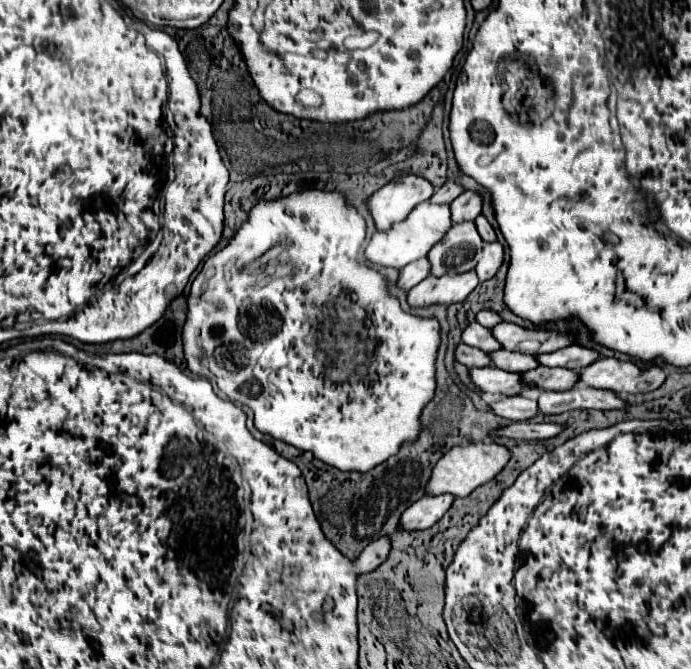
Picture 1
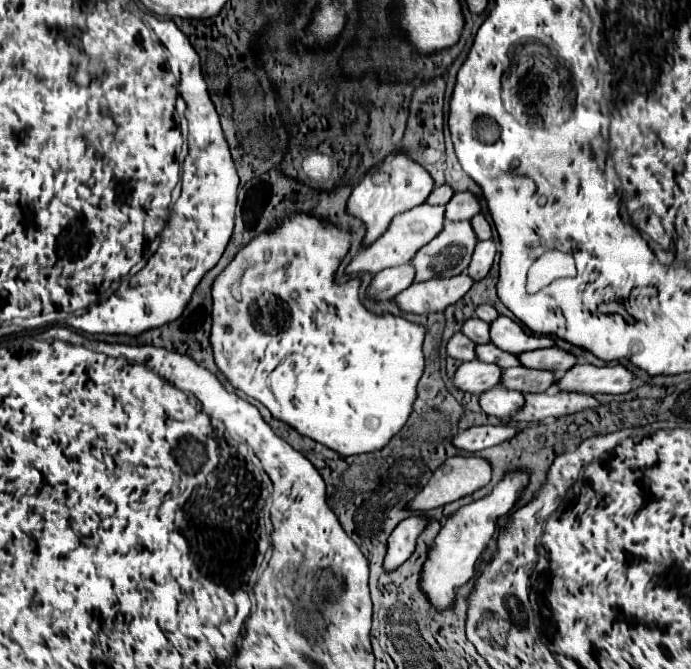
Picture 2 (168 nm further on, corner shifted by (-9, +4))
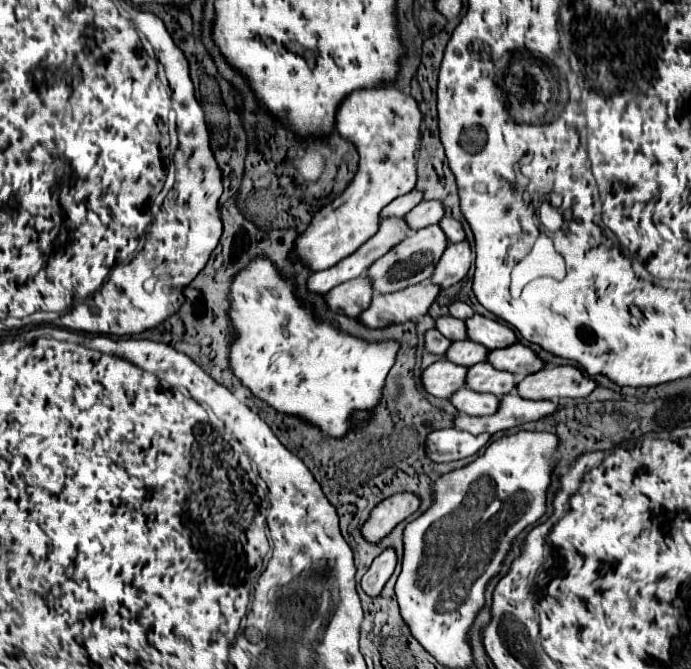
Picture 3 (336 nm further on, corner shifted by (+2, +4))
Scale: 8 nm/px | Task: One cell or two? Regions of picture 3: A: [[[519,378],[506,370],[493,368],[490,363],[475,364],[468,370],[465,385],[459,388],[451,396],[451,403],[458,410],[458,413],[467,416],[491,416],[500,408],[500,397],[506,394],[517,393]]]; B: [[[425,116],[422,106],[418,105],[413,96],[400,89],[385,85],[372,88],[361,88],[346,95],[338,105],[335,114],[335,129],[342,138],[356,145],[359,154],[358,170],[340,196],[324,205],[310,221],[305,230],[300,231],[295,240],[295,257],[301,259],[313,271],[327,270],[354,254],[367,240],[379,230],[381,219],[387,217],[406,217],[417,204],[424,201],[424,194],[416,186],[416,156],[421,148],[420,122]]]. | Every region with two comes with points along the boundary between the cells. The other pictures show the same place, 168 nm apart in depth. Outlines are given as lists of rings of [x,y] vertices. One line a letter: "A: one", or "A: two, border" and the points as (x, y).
A: two, border (465, 385), (475, 391), (489, 392), (499, 397)
B: two, border (414, 189), (403, 193), (388, 203), (379, 214), (381, 218)

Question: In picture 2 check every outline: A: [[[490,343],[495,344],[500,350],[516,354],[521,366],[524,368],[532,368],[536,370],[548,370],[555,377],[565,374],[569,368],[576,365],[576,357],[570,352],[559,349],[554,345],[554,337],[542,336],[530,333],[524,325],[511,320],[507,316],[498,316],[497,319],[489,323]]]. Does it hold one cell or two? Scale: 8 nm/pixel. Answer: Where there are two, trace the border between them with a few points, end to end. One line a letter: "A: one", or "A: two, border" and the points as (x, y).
A: two, border (554, 345), (522, 351), (517, 355)

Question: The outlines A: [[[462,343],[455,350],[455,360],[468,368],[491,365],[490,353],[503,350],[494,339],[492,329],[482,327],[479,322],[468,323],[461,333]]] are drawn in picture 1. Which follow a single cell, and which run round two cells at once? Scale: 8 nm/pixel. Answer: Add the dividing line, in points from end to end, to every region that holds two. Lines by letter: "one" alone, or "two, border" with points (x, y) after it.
A: two, border (462, 343), (476, 347), (489, 353)

